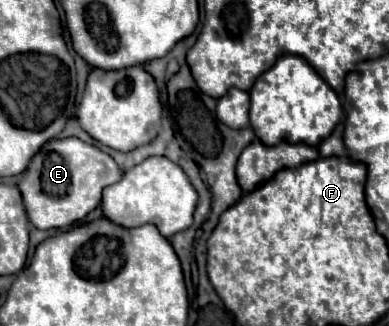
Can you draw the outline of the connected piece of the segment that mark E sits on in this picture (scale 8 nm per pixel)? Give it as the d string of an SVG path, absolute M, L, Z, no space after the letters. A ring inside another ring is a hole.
M62 138L50 140L42 146L42 150L30 160L18 188L24 198L28 220L40 230L50 230L66 228L82 220L88 212L100 206L102 188L116 184L120 178L122 170L112 156L80 138Z

